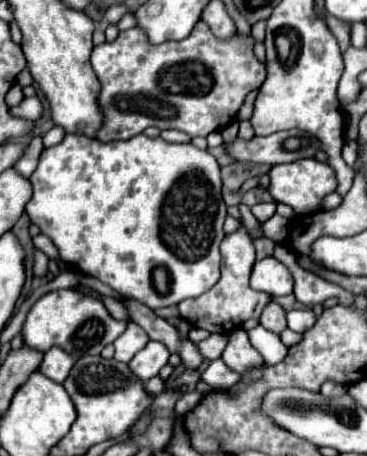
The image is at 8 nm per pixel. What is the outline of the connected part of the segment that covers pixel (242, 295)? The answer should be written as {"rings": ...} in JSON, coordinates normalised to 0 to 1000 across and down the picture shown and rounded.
{"rings":[[[654,498],[643,511],[616,515],[605,537],[605,607],[599,616],[567,634],[556,647],[529,651],[529,656],[501,656],[485,678],[501,704],[512,704],[523,717],[545,717],[561,721],[572,730],[632,730],[643,717],[654,717],[654,708],[676,704],[676,700],[703,700],[714,678],[741,660],[741,651],[730,643],[708,643],[692,638],[681,629],[681,599],[692,586],[692,537],[681,515],[670,511],[665,498]]]}

